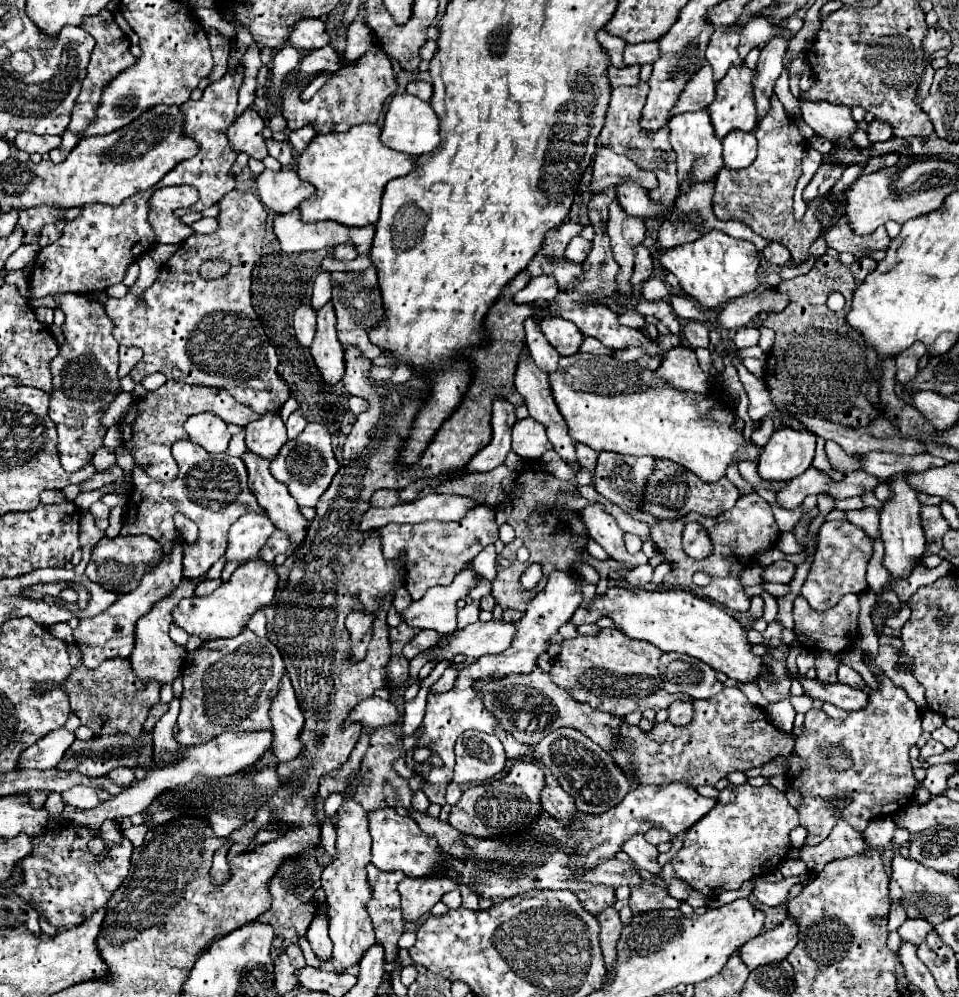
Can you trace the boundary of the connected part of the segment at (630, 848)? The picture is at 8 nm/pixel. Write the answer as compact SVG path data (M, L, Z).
M635 834L633 838L629 838L623 846L623 852L629 854L629 858L643 870L651 872L651 874L659 874L661 872L661 866L657 864L657 846L649 844L643 834Z

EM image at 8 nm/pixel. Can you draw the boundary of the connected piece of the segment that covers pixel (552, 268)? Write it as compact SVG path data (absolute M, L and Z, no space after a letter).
M563 222L555 228L551 228L545 234L545 242L543 242L541 250L535 254L535 258L525 268L529 272L529 276L531 278L543 276L543 274L553 276L557 280L559 292L565 292L567 286L571 286L575 280L579 280L581 274L585 274L583 264L565 258L563 252L567 250L567 244L571 242L571 238L579 236L581 230L583 230L583 226L577 222Z

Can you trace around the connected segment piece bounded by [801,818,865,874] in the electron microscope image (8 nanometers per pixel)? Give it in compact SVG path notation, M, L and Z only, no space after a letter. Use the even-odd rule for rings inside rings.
M839 818L831 834L821 844L817 846L805 844L801 848L801 860L813 874L817 874L827 862L843 856L853 856L861 850L865 850L861 832L857 832L845 818Z

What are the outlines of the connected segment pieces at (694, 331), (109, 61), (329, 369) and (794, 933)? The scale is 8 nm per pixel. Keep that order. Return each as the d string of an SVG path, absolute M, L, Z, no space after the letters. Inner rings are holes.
M697 320L683 322L683 336L687 338L687 342L693 348L709 344L709 330L707 330L707 326L703 322L697 322Z
M101 10L101 12L95 14L95 16L85 16L83 22L81 22L81 28L87 30L87 32L97 40L97 44L95 44L95 48L93 48L93 52L91 52L91 60L89 60L89 66L87 66L87 76L85 76L85 80L83 80L83 90L81 90L81 94L79 94L75 106L73 106L73 116L71 116L71 122L69 122L69 126L67 126L67 130L71 130L71 132L77 134L77 136L83 136L83 132L87 130L87 126L95 122L95 118L97 118L95 112L97 112L97 106L99 106L99 102L101 102L103 88L105 88L113 78L117 78L123 70L131 68L131 66L137 62L137 58L129 52L131 42L129 42L129 38L121 32L121 28L117 26L117 22L115 22L115 18L113 18L113 12Z
M327 302L317 310L317 334L311 344L311 356L325 380L327 386L339 382L345 374L345 360L343 360L343 346L335 332L335 310L333 302Z
M787 916L783 924L773 930L765 930L741 946L741 958L753 970L755 966L777 962L787 958L787 954L799 942L799 924L793 916Z

